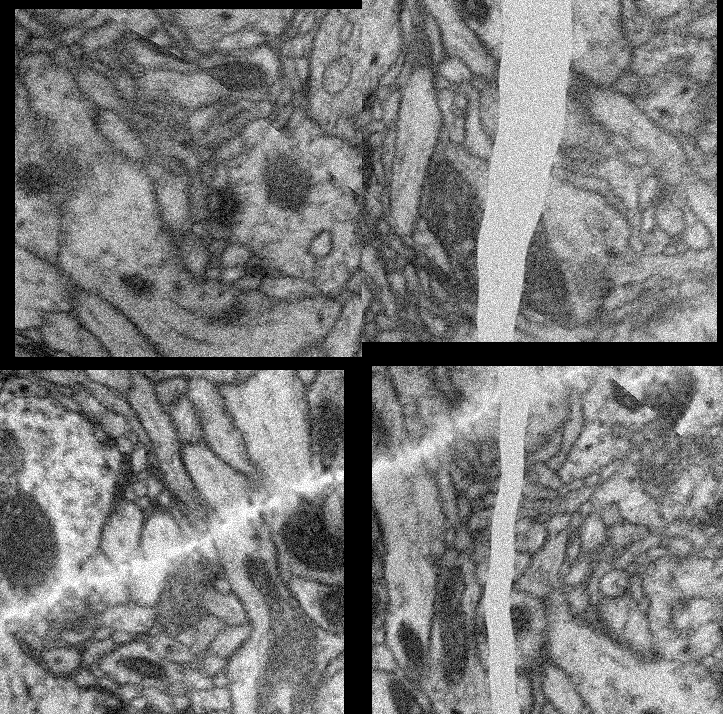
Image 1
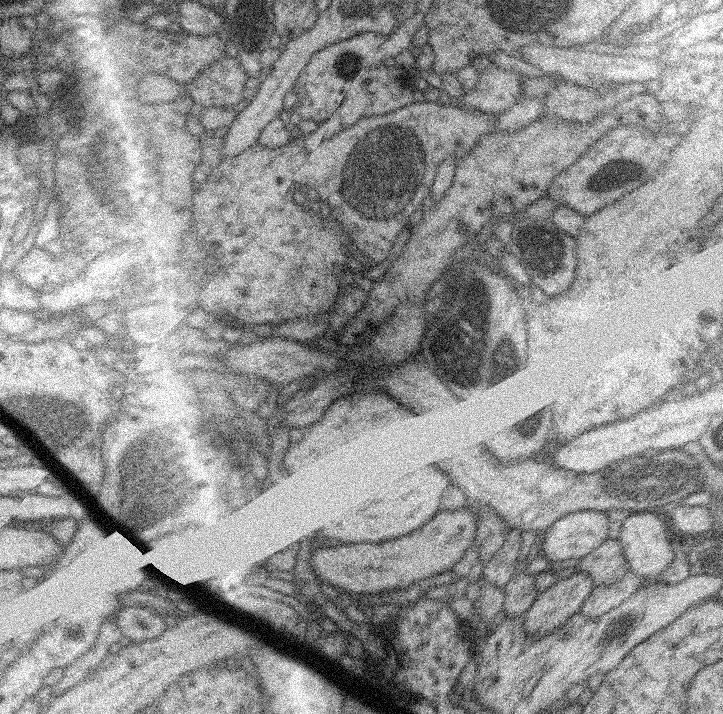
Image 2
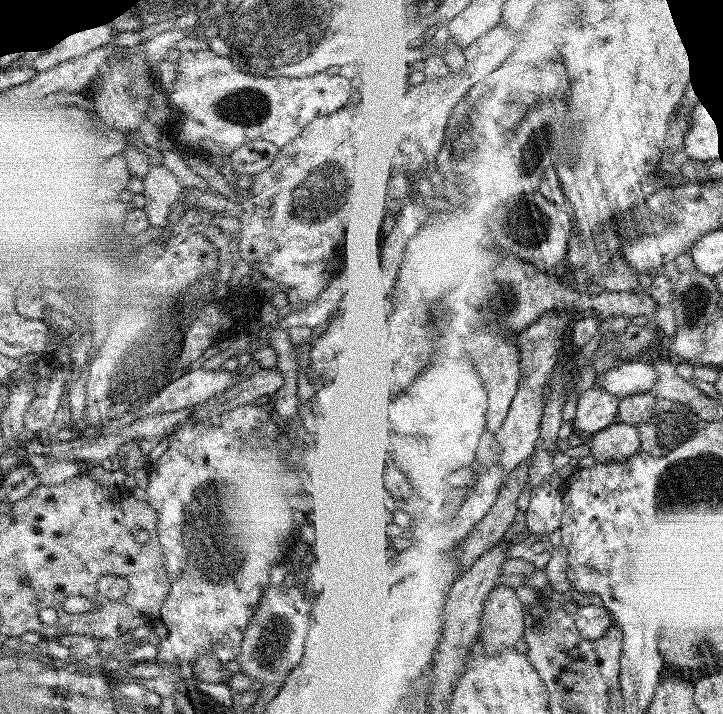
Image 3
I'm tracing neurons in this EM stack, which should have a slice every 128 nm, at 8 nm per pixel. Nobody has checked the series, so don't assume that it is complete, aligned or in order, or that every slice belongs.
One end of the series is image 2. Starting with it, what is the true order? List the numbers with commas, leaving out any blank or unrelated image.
2, 3, 1

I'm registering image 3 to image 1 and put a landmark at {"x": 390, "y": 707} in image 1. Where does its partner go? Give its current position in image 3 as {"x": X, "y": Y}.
{"x": 593, "y": 146}

